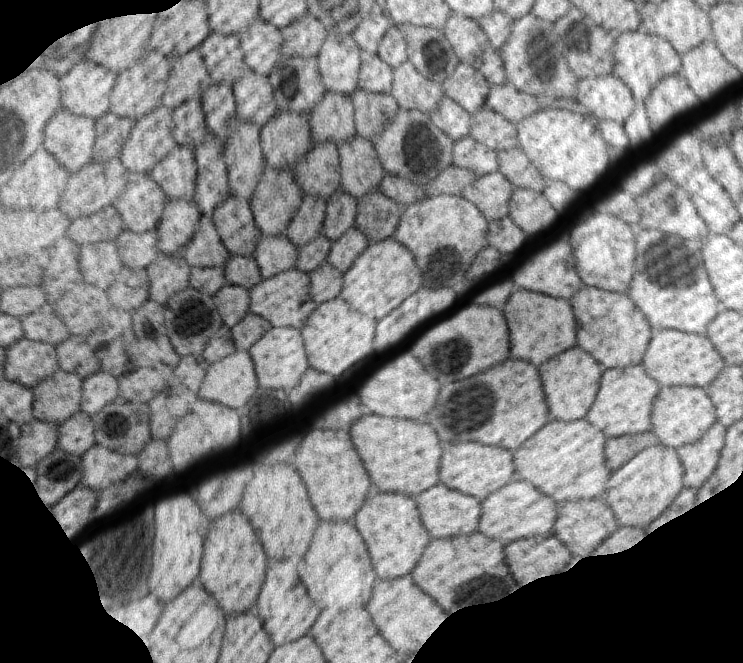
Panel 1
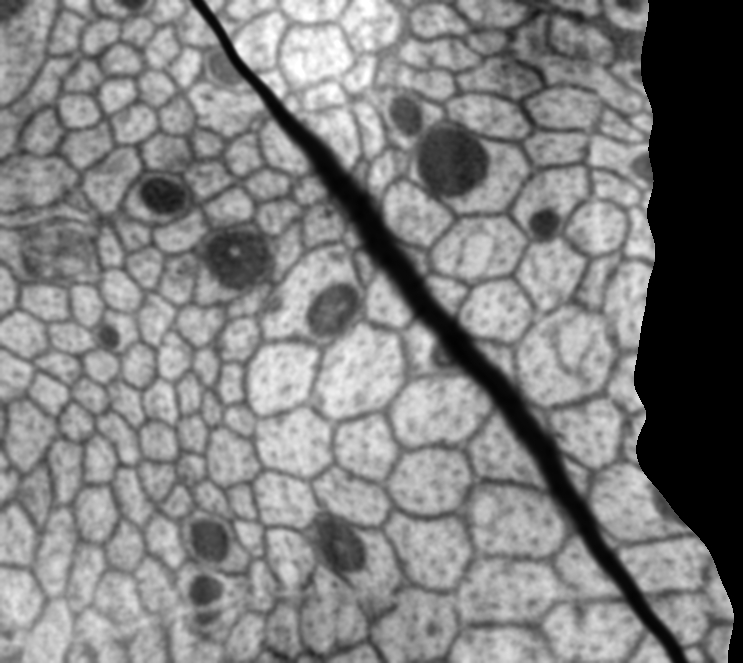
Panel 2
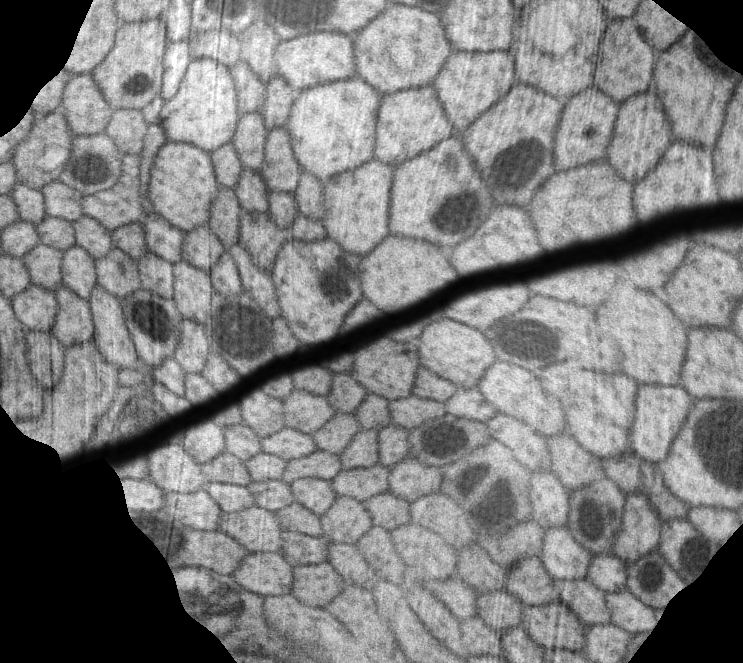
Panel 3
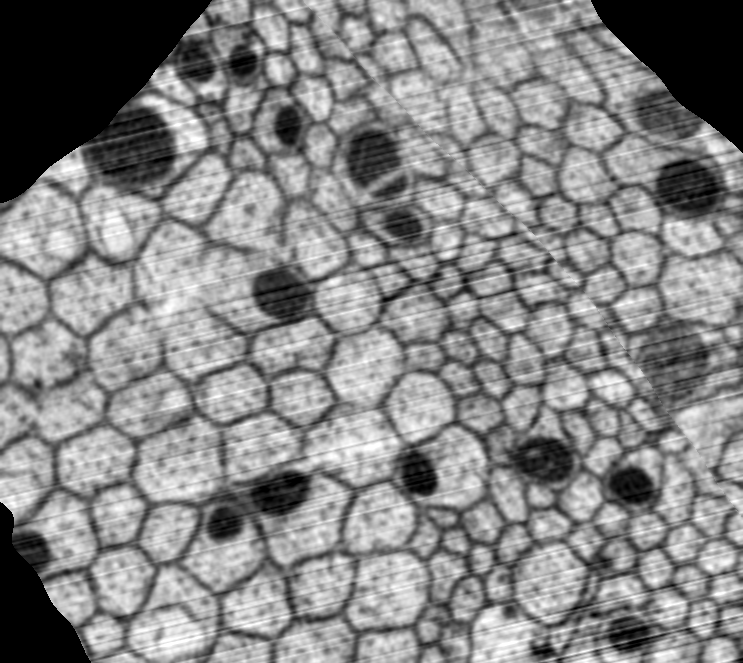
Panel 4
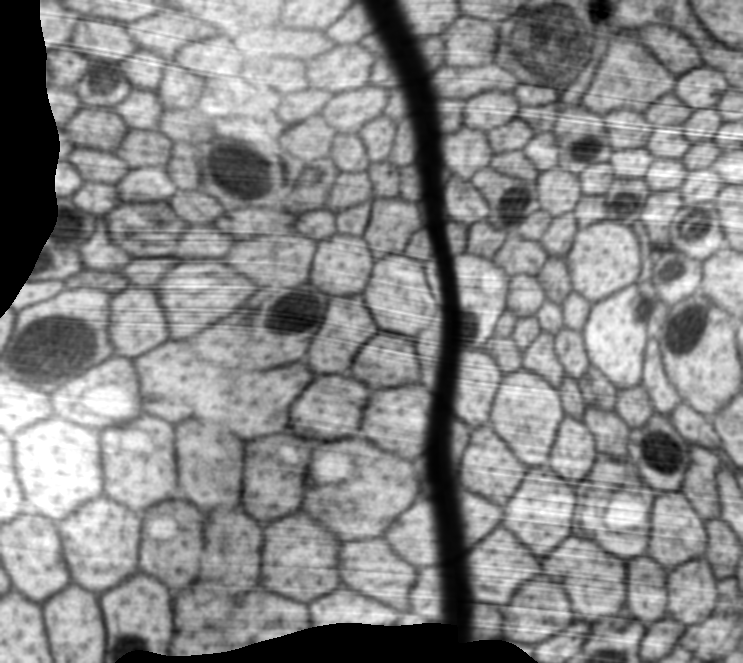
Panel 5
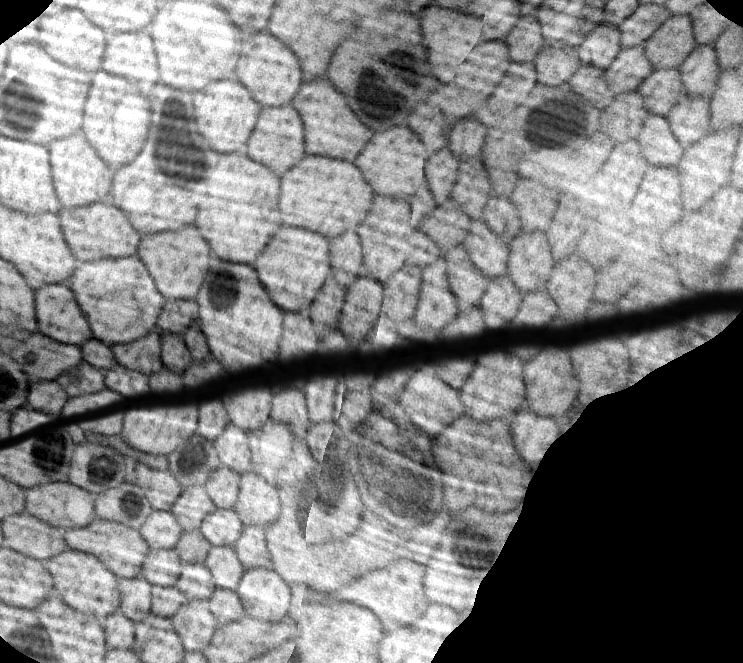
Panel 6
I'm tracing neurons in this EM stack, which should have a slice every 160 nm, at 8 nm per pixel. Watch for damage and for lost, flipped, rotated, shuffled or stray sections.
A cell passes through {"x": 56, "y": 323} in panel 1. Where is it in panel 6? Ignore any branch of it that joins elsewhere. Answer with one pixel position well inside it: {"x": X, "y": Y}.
{"x": 660, "y": 90}

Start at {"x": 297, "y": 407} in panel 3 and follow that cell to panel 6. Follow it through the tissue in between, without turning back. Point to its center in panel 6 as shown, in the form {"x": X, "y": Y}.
{"x": 434, "y": 307}

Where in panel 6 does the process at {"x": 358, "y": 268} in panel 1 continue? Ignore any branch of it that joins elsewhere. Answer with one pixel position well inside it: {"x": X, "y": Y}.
{"x": 290, "y": 266}

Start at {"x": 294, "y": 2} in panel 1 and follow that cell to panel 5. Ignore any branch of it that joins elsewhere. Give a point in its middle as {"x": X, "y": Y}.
{"x": 473, "y": 40}

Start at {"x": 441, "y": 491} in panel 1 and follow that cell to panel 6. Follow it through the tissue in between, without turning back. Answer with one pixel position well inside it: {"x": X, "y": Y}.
{"x": 125, "y": 8}

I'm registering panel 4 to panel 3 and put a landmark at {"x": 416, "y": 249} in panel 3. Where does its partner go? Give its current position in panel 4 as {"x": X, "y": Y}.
{"x": 343, "y": 472}

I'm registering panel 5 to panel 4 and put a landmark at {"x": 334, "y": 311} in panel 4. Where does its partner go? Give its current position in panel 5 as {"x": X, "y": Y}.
{"x": 350, "y": 278}

